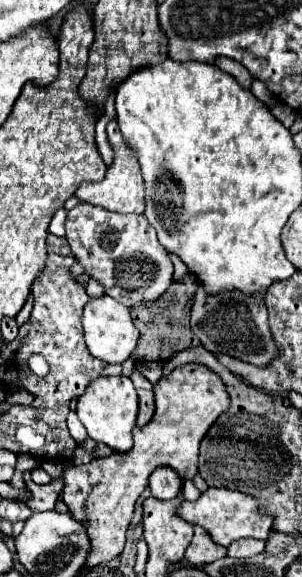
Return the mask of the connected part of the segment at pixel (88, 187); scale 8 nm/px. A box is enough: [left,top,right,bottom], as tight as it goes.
[76,121,144,213]

